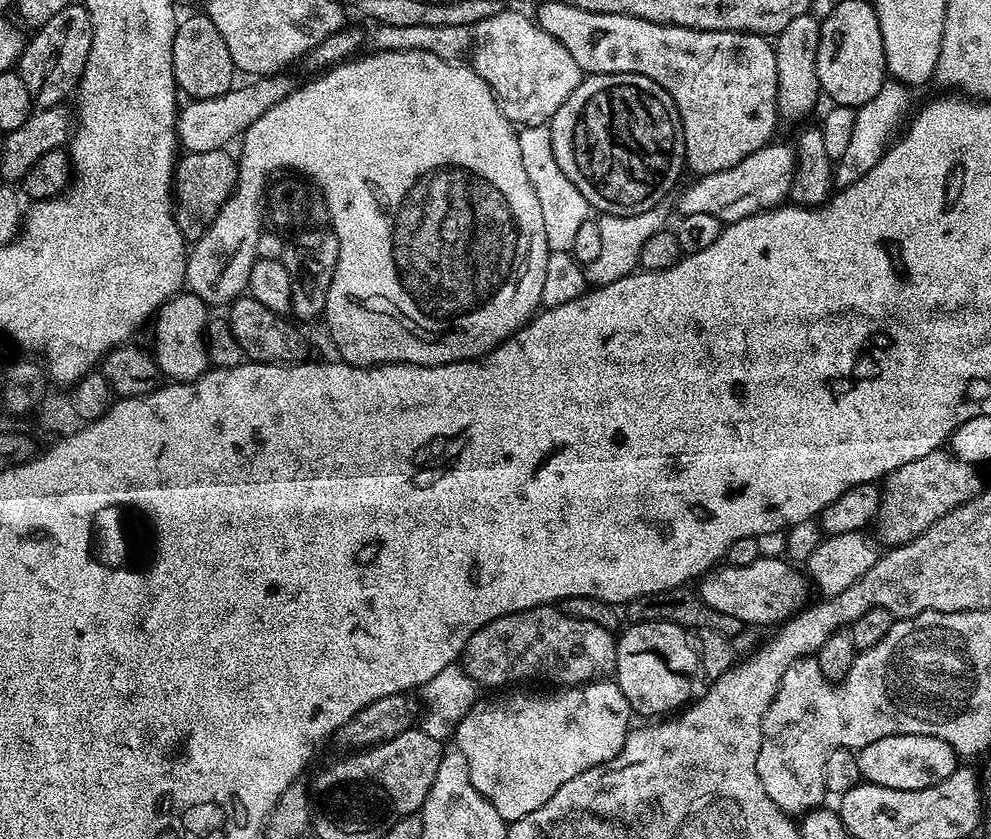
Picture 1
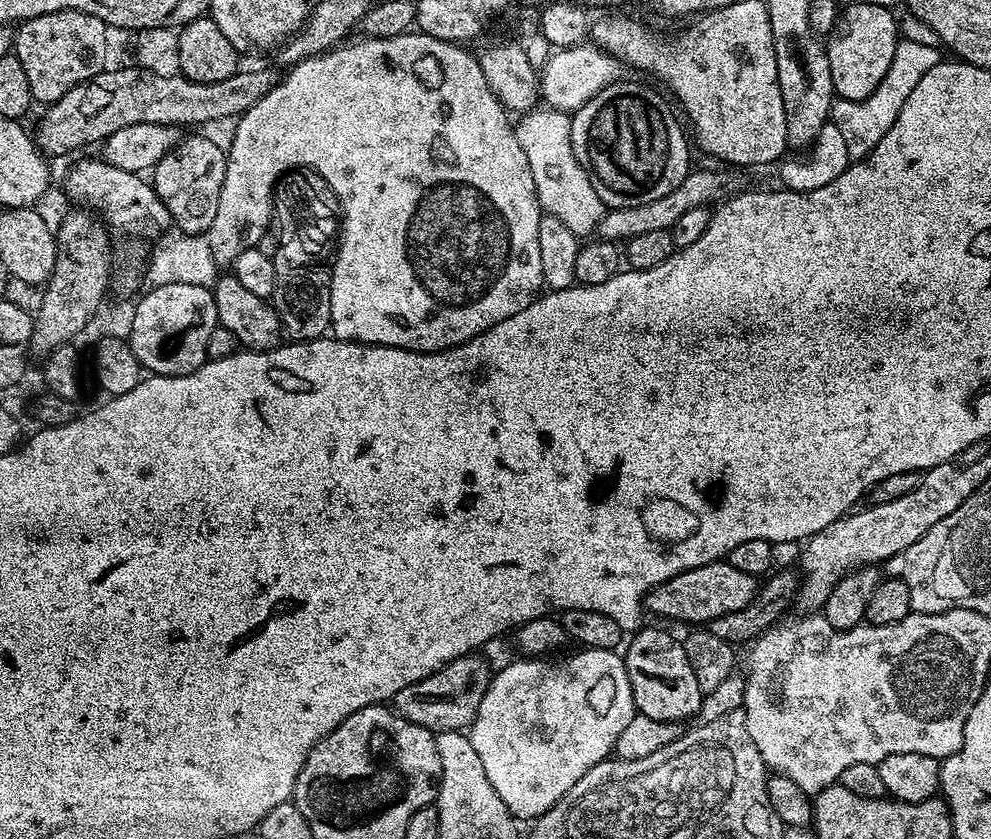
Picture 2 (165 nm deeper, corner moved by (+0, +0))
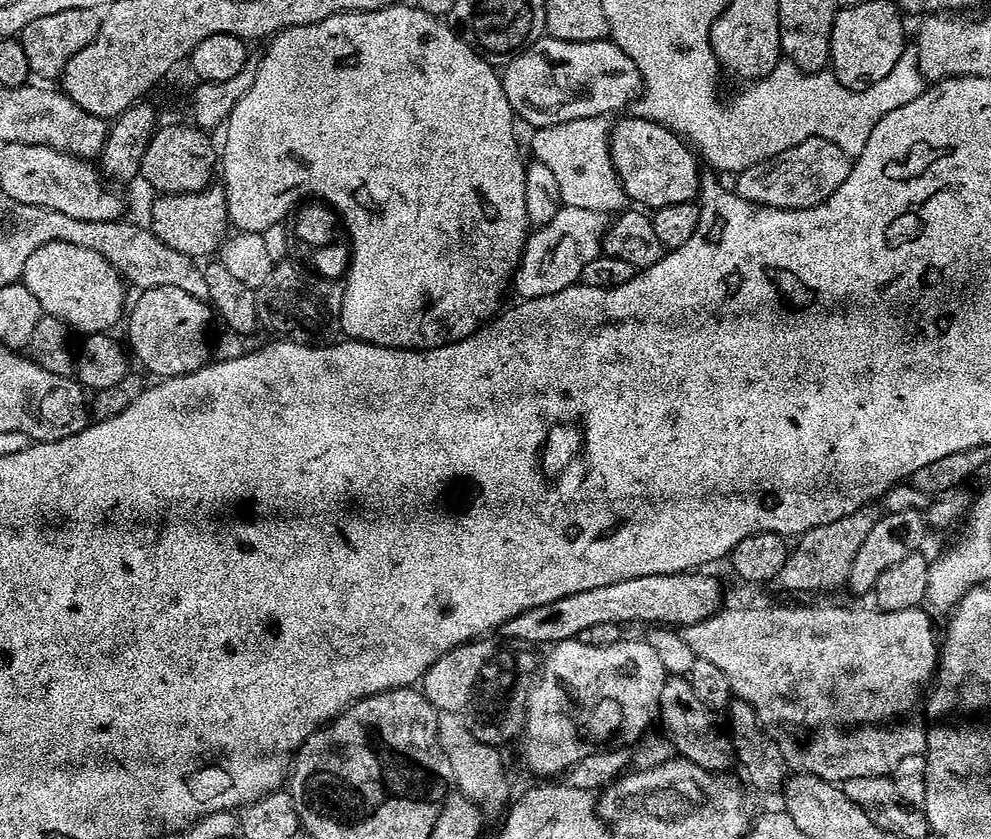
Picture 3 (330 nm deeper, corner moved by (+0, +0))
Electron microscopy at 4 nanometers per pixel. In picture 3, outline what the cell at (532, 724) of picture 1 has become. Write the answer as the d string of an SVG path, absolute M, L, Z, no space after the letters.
M573 638L559 640L547 652L548 657L545 660L543 657L538 675L529 687L528 701L522 713L524 741L520 744L520 752L534 771L556 772L559 768L560 771L567 769L574 761L609 742L639 741L649 731L648 723L657 719L660 710L660 694L666 673L662 662L658 662L658 654L650 650L647 639L621 638L613 644L587 645Z

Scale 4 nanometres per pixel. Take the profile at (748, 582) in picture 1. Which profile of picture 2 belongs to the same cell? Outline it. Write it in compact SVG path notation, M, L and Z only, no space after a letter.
M717 562L686 570L650 589L644 597L644 608L668 620L681 620L684 624L690 624L688 626L704 626L720 615L742 610L756 595L757 577L736 570L730 563Z

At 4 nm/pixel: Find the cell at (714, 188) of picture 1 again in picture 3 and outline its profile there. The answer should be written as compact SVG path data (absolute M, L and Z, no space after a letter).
M564 204L547 224L537 227L524 242L524 249L515 272L511 287L516 287L520 300L533 300L546 294L558 294L580 280L582 270L602 255L604 232L610 223L607 212L582 210L582 206Z

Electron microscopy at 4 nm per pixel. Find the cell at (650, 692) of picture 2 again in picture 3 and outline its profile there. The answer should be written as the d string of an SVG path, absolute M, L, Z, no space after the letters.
M669 675L665 679L662 686L662 692L660 694L660 710L658 713L659 723L664 723L663 731L666 733L667 739L670 741L673 749L683 759L694 762L698 766L702 766L706 770L711 772L723 773L728 770L728 767L734 764L734 753L732 748L732 742L729 739L729 733L716 721L717 713L713 709L708 708L703 704L701 699L694 694L694 691L690 688L690 682L687 678L682 676Z

